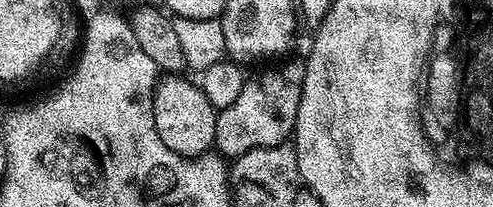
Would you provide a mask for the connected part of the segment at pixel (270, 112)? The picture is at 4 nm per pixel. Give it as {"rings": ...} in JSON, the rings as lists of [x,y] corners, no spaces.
{"rings":[[[287,60],[273,63],[276,64],[273,68],[264,68],[257,76],[249,75],[238,98],[230,106],[217,111],[214,148],[221,157],[235,158],[250,150],[273,148],[285,143],[295,133],[298,106],[304,89],[305,61]]]}

